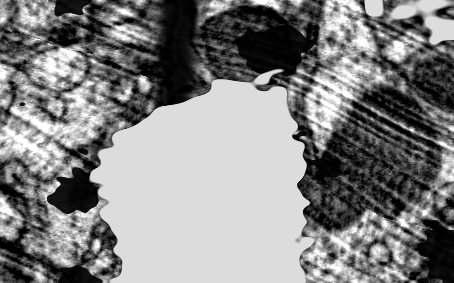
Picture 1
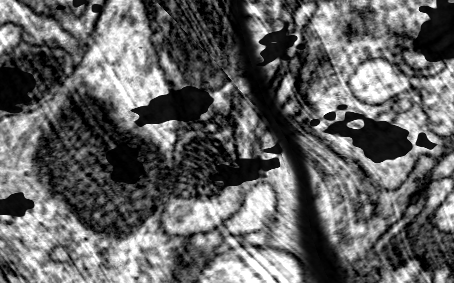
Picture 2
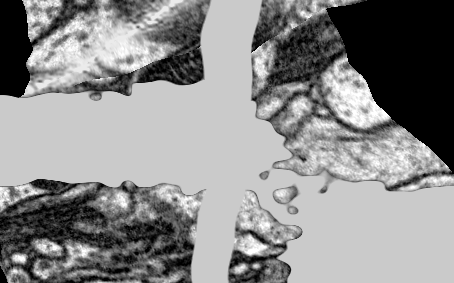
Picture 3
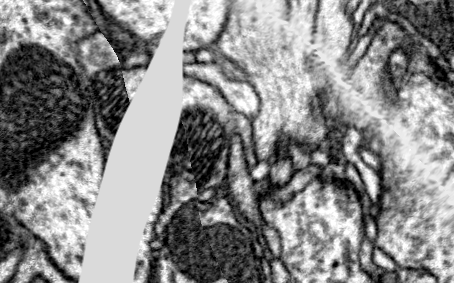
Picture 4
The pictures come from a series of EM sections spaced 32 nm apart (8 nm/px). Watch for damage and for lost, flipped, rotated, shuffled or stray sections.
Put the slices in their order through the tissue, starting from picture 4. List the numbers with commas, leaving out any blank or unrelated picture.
4, 2, 1, 3

